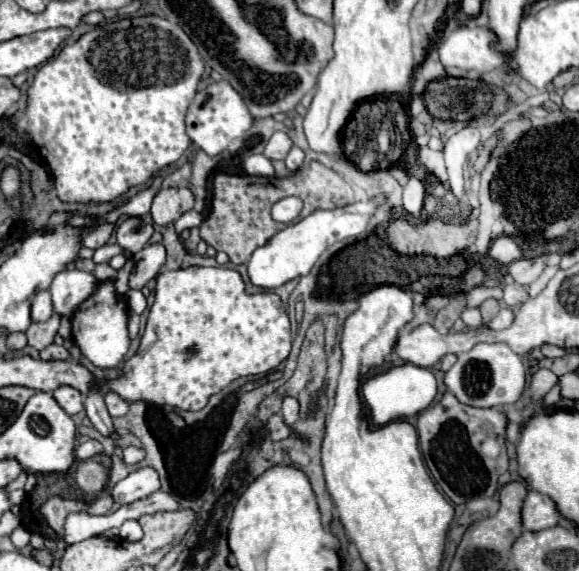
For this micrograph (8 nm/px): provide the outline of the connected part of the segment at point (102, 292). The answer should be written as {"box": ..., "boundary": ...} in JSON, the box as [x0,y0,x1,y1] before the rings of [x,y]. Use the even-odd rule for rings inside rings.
{"box":[72,280,130,368],"boundary":[[[114,280],[98,282],[94,294],[86,298],[72,314],[72,340],[80,352],[98,368],[116,368],[130,348],[128,336],[128,304],[122,294],[116,292]]]}

